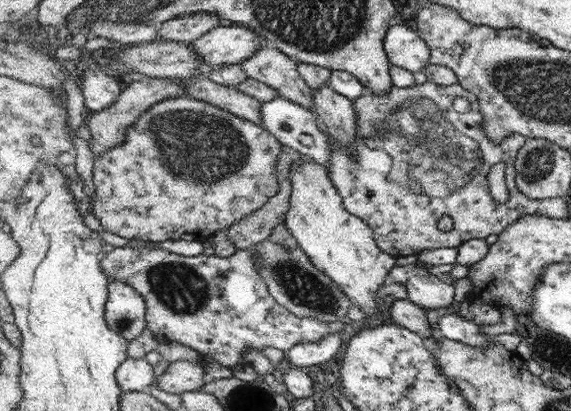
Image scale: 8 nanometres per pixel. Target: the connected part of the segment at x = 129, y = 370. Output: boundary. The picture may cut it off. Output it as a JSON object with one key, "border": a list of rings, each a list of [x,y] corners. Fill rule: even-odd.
{"border":[[[129,357],[118,370],[117,376],[125,392],[146,392],[156,381],[156,369],[146,358]]]}

